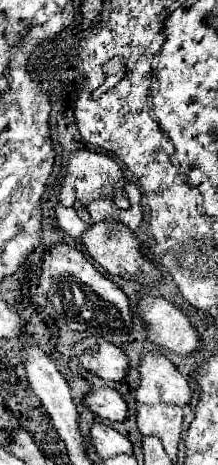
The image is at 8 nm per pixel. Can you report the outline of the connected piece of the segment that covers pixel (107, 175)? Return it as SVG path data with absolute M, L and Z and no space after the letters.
M84 148L76 150L66 166L66 180L62 184L62 192L60 192L60 202L66 208L74 208L76 204L88 204L96 198L112 198L112 202L118 208L128 208L128 196L124 194L124 184L128 180L124 178L122 168L108 158L106 154L98 154L98 152L88 152Z

